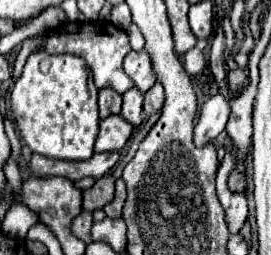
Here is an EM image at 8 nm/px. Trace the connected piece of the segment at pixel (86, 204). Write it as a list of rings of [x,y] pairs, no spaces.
[[[106,174],[96,180],[96,184],[88,190],[82,190],[82,208],[88,212],[94,212],[98,208],[104,208],[104,204],[112,202],[114,198],[114,176]]]

